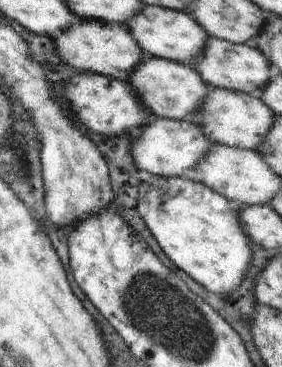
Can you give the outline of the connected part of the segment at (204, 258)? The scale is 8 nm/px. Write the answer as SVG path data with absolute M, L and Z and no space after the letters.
M152 176L138 187L135 205L141 219L158 241L164 254L199 285L216 294L228 294L239 287L250 269L253 244L243 232L238 210L244 205L232 204L191 177Z

